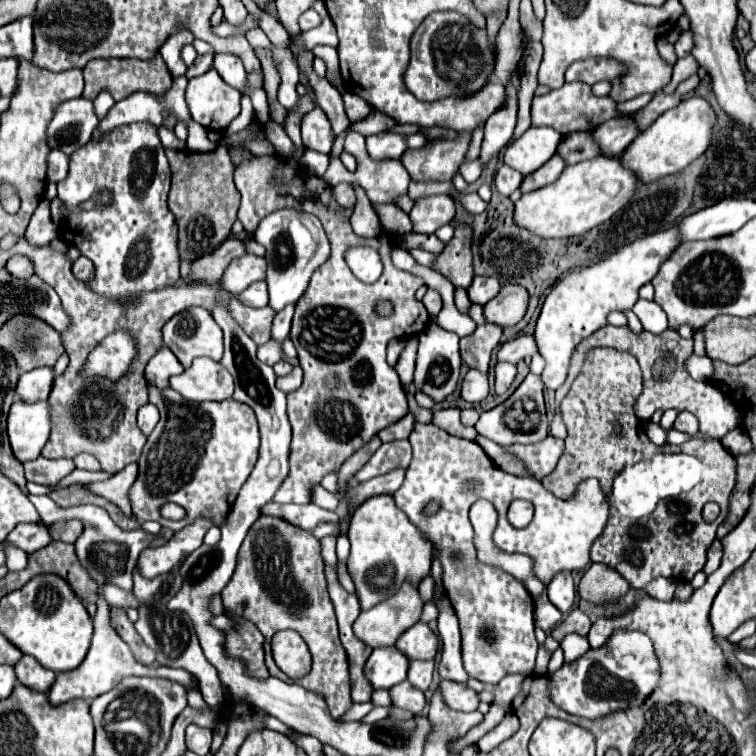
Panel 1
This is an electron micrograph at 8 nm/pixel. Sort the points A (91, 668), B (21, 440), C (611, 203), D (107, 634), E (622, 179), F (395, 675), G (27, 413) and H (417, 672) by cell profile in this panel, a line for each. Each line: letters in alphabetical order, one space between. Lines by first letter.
A D
B G
C E
F
H

